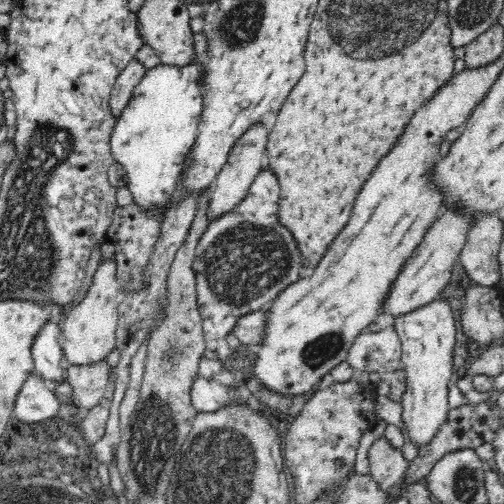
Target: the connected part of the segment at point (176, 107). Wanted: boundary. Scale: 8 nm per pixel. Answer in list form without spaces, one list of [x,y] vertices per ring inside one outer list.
[[[198,65],[156,66],[147,70],[128,106],[113,128],[110,146],[115,162],[123,166],[125,184],[140,210],[162,210],[177,190],[184,158],[194,146],[204,99],[198,86]]]

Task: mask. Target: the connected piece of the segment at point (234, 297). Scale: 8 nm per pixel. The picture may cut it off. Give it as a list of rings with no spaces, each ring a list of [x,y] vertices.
[[[264,167],[248,188],[248,193],[233,211],[214,217],[207,226],[205,233],[198,242],[195,251],[193,269],[197,284],[198,308],[203,322],[206,358],[227,363],[237,352],[234,344],[230,344],[230,330],[237,326],[238,319],[251,312],[263,309],[280,295],[290,284],[294,284],[305,273],[302,264],[302,253],[296,245],[296,239],[278,221],[278,202],[280,202],[280,186],[278,177],[270,167]]]

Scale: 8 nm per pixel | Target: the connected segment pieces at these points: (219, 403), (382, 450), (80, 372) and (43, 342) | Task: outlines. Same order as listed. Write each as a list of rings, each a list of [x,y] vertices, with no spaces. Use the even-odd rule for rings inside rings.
[[[198,375],[190,389],[191,403],[198,413],[214,412],[224,405],[243,403],[239,391],[234,385],[224,385],[216,379]]]
[[[384,434],[372,443],[367,457],[372,479],[378,483],[380,489],[387,492],[404,476],[411,463],[398,448],[390,445]]]
[[[106,359],[89,365],[71,364],[67,369],[67,382],[73,388],[74,404],[82,410],[100,404],[108,388],[110,366]]]
[[[50,320],[46,323],[32,342],[32,359],[37,374],[52,385],[64,381],[64,353],[60,345],[60,329]]]

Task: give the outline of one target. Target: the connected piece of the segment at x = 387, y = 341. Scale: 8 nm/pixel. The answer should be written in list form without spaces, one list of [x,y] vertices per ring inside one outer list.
[[[392,325],[379,332],[365,331],[357,337],[350,347],[350,352],[347,353],[346,362],[350,367],[354,367],[358,373],[377,372],[390,376],[402,360],[401,340]]]

